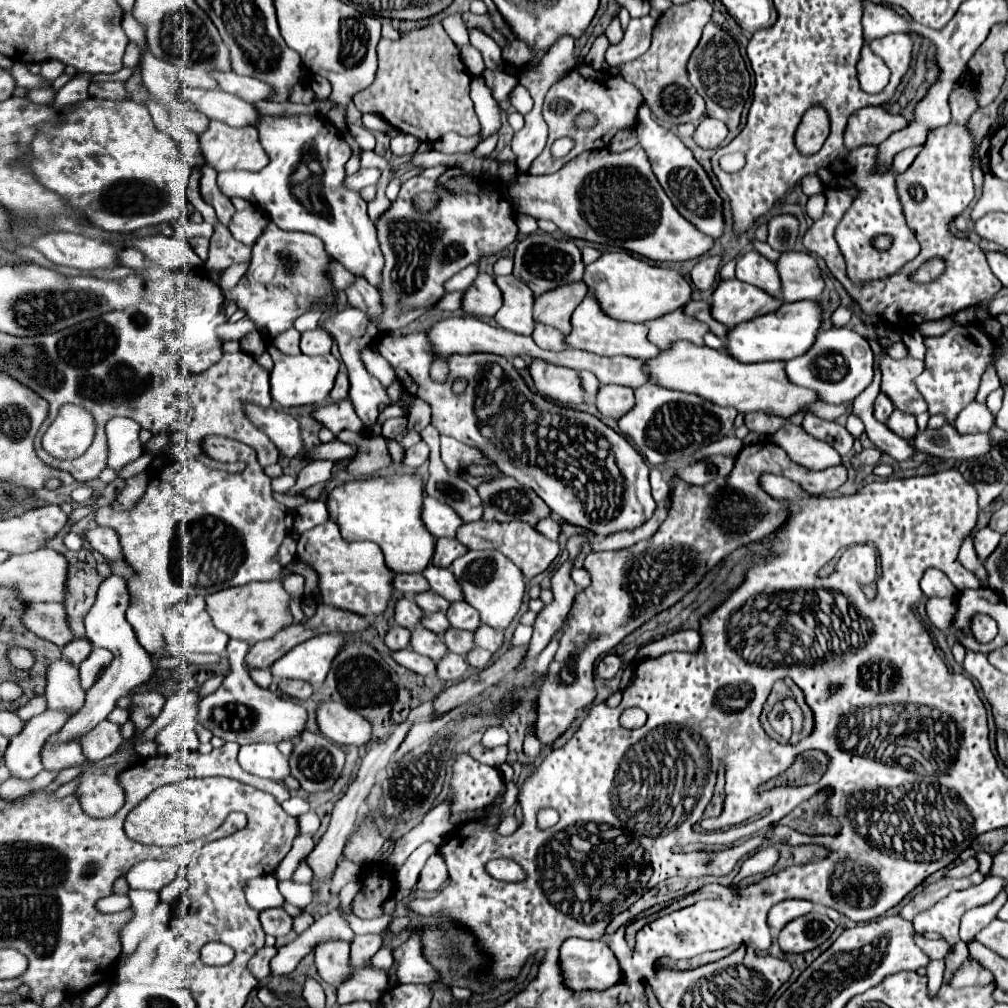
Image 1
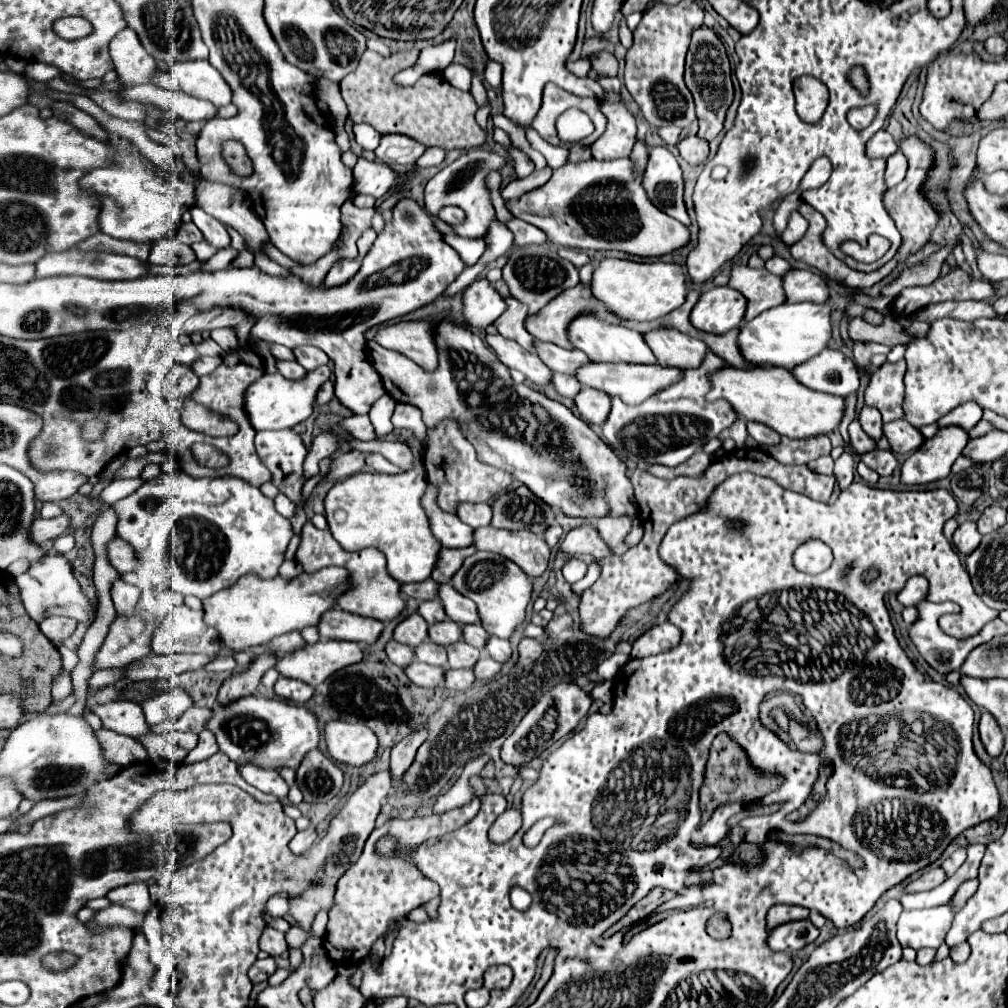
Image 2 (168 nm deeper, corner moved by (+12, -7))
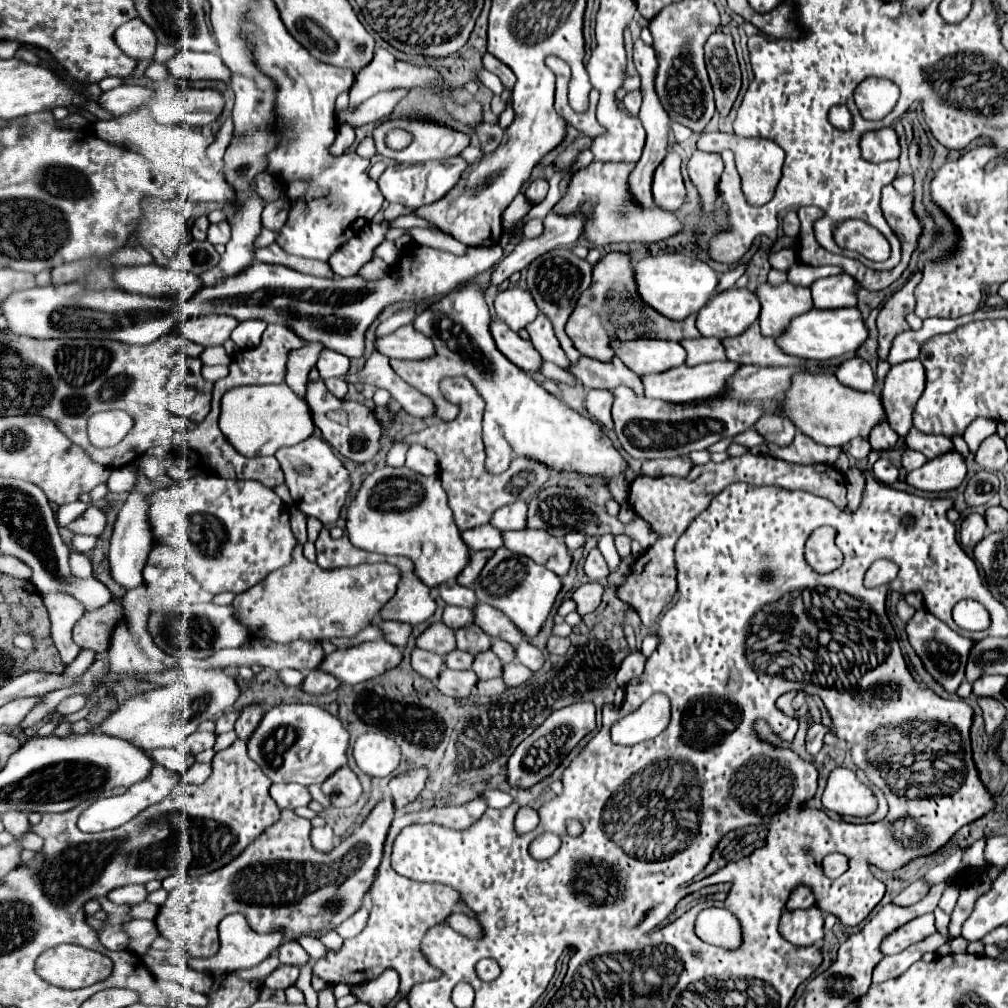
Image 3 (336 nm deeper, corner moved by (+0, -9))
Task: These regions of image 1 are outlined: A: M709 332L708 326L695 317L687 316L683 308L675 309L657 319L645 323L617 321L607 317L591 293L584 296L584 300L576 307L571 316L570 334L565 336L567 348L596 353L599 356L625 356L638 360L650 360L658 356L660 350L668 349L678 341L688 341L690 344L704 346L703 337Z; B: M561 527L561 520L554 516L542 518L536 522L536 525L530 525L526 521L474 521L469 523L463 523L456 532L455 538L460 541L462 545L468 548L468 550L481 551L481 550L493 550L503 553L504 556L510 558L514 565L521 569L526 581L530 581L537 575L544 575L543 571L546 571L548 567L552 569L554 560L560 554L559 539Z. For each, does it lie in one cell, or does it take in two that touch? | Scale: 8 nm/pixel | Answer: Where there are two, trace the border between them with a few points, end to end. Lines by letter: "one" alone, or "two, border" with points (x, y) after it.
A: two, border (645, 323), (645, 327), (648, 330), (646, 337), (661, 349)
B: two, border (535, 526), (544, 536), (556, 541)

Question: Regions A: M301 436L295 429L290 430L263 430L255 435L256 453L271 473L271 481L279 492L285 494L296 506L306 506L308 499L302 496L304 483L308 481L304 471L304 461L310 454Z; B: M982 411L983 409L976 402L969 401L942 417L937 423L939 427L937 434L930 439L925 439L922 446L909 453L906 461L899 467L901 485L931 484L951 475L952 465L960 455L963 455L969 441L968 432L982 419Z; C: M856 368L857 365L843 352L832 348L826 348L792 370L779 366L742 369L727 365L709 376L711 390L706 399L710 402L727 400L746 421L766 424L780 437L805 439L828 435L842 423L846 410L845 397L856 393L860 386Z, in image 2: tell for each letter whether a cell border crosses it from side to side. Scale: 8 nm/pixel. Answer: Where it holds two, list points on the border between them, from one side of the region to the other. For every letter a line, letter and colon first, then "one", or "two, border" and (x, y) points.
A: one
B: two, border (939, 428), (947, 425), (957, 425), (967, 432)
C: two, border (792, 370), (791, 372), (794, 377), (808, 387), (844, 397)

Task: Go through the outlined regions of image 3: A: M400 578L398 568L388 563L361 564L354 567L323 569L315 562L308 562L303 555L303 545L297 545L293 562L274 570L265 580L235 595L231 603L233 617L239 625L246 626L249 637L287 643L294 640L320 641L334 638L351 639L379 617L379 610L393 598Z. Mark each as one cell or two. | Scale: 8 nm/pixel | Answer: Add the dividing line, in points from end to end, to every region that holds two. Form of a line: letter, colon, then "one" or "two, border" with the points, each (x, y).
A: one

